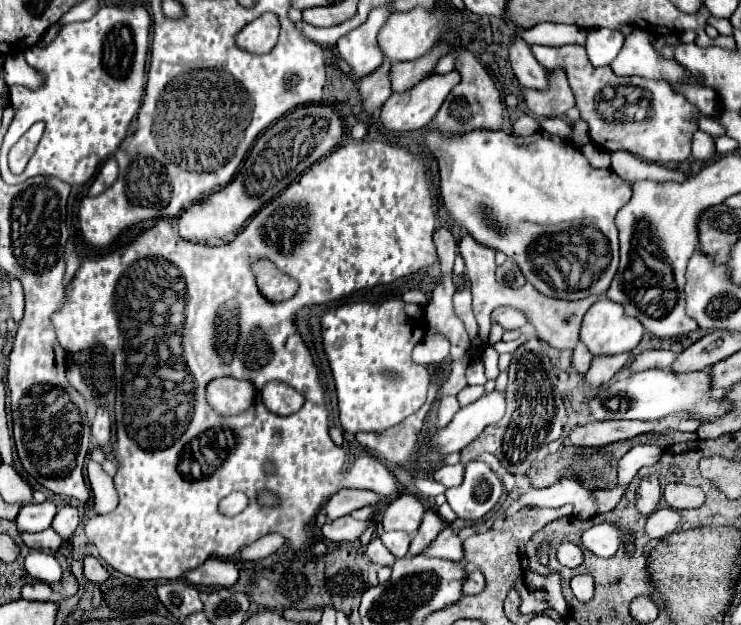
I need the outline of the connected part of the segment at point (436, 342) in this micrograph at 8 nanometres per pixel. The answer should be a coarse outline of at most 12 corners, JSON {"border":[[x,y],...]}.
{"border":[[427,333],[413,349],[419,365],[449,361],[449,339]]}

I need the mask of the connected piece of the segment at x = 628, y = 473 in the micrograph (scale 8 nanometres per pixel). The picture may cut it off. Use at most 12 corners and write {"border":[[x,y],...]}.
{"border":[[637,445],[619,461],[619,485],[631,483],[643,465],[659,461],[663,449]]}

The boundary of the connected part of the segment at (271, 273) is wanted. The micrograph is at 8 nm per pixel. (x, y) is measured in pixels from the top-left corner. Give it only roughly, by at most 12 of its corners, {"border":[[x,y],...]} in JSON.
{"border":[[275,265],[253,267],[257,287],[269,301],[285,301],[297,291],[297,281]]}

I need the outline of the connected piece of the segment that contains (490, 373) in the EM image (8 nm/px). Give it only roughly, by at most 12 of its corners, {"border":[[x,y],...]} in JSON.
{"border":[[489,345],[483,349],[485,376],[496,380],[499,354]]}

